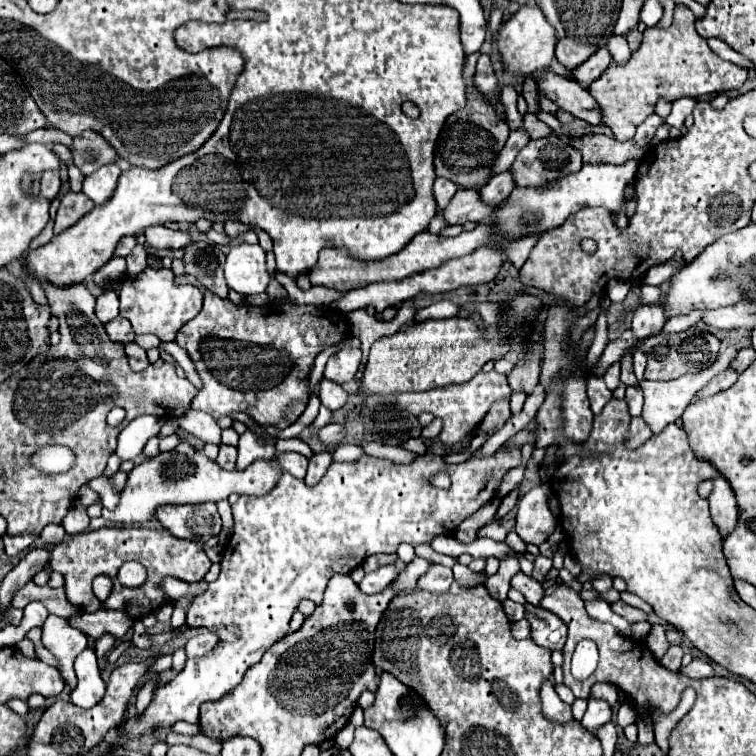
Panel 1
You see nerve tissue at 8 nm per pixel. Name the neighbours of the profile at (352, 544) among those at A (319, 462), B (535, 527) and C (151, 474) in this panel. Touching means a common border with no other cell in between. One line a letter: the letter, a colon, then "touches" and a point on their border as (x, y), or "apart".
A: touches (320, 479)
B: apart
C: touches (262, 494)

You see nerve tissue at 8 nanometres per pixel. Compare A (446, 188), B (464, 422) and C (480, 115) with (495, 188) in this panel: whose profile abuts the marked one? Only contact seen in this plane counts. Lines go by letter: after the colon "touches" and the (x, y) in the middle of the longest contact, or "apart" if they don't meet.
A: apart
B: apart
C: touches (486, 183)

